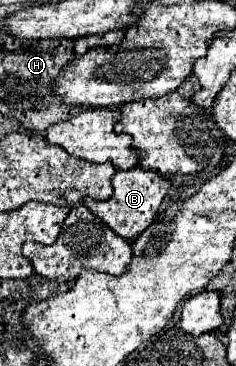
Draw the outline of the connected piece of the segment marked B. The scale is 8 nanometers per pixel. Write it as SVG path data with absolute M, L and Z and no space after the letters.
M132 168L132 170L116 170L114 178L112 178L112 186L114 186L114 194L110 200L98 202L98 200L84 200L84 206L96 214L102 222L106 222L118 236L126 238L126 240L134 240L140 236L140 232L144 232L156 212L158 206L162 204L164 196L170 190L170 180L166 180L164 176L158 176L156 172L150 170L142 170L142 168Z

